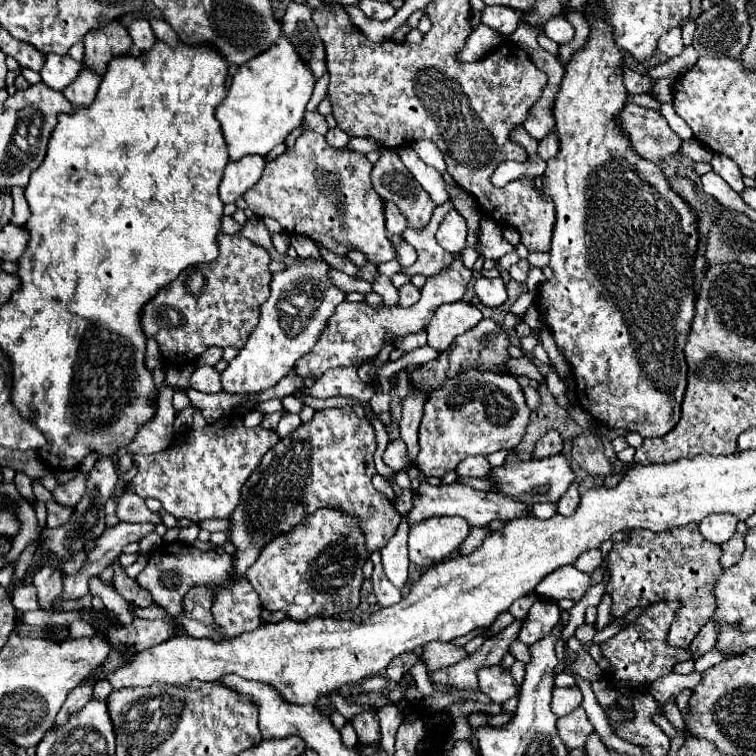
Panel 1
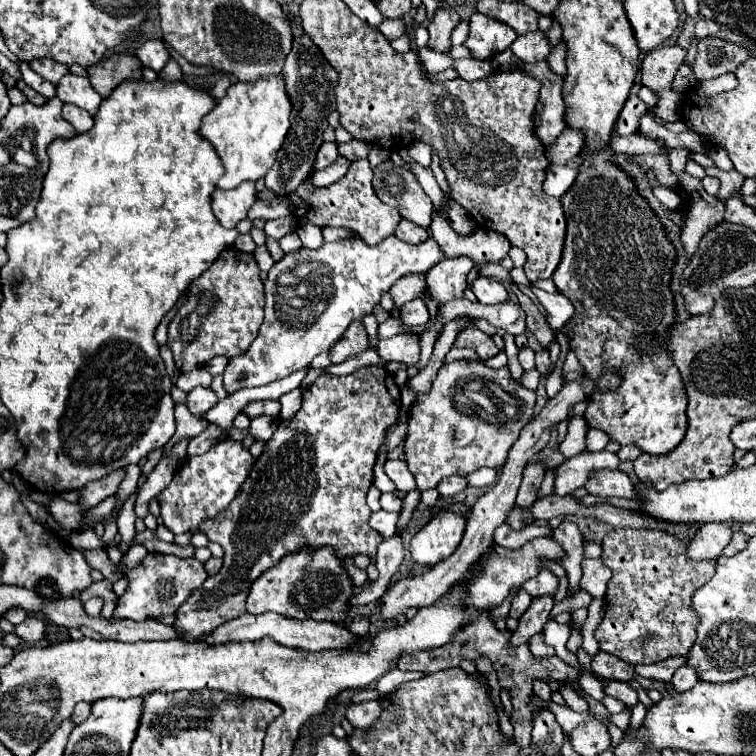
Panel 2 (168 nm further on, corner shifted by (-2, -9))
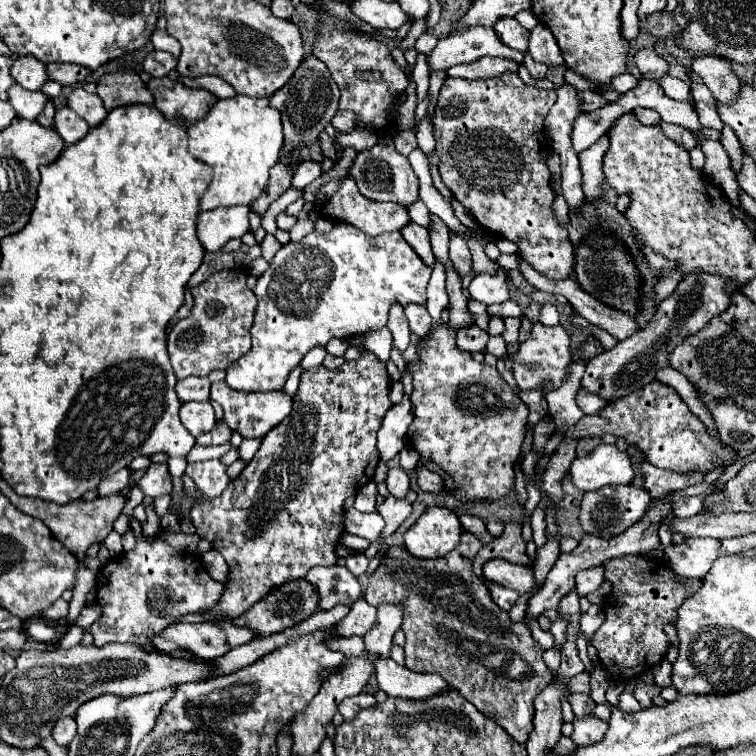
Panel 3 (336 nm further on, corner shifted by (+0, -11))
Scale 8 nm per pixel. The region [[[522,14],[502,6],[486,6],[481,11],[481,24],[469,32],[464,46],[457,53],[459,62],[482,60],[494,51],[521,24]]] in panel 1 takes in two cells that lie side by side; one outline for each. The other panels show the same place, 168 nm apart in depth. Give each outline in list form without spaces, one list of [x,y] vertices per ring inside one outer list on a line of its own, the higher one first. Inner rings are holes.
[[[486,6],[481,11],[481,24],[487,25],[502,37],[508,38],[517,30],[517,26],[521,24],[521,16],[520,12],[510,8]]]
[[[480,24],[476,29],[471,30],[466,40],[464,40],[464,46],[456,55],[457,61],[469,63],[482,60],[503,41],[504,37],[499,33],[494,32],[485,24]]]

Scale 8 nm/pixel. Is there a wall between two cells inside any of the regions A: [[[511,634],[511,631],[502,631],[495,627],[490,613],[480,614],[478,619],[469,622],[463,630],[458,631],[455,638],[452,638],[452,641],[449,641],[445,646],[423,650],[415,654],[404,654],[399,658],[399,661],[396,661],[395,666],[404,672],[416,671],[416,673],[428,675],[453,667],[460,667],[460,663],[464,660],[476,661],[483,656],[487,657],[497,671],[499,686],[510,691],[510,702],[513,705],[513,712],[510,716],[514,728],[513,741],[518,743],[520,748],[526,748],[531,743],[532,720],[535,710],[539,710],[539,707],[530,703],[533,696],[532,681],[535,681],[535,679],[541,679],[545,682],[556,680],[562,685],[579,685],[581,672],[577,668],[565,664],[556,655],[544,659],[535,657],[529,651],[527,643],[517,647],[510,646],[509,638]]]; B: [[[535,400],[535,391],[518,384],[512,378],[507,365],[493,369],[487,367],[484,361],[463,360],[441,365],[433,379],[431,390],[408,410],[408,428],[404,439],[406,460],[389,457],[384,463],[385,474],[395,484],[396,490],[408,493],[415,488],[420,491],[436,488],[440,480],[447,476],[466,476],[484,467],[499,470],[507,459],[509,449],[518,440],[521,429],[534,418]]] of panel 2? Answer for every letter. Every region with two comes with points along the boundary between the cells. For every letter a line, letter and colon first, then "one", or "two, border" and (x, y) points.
A: one
B: two, border (406, 460), (407, 468), (415, 480), (416, 487)

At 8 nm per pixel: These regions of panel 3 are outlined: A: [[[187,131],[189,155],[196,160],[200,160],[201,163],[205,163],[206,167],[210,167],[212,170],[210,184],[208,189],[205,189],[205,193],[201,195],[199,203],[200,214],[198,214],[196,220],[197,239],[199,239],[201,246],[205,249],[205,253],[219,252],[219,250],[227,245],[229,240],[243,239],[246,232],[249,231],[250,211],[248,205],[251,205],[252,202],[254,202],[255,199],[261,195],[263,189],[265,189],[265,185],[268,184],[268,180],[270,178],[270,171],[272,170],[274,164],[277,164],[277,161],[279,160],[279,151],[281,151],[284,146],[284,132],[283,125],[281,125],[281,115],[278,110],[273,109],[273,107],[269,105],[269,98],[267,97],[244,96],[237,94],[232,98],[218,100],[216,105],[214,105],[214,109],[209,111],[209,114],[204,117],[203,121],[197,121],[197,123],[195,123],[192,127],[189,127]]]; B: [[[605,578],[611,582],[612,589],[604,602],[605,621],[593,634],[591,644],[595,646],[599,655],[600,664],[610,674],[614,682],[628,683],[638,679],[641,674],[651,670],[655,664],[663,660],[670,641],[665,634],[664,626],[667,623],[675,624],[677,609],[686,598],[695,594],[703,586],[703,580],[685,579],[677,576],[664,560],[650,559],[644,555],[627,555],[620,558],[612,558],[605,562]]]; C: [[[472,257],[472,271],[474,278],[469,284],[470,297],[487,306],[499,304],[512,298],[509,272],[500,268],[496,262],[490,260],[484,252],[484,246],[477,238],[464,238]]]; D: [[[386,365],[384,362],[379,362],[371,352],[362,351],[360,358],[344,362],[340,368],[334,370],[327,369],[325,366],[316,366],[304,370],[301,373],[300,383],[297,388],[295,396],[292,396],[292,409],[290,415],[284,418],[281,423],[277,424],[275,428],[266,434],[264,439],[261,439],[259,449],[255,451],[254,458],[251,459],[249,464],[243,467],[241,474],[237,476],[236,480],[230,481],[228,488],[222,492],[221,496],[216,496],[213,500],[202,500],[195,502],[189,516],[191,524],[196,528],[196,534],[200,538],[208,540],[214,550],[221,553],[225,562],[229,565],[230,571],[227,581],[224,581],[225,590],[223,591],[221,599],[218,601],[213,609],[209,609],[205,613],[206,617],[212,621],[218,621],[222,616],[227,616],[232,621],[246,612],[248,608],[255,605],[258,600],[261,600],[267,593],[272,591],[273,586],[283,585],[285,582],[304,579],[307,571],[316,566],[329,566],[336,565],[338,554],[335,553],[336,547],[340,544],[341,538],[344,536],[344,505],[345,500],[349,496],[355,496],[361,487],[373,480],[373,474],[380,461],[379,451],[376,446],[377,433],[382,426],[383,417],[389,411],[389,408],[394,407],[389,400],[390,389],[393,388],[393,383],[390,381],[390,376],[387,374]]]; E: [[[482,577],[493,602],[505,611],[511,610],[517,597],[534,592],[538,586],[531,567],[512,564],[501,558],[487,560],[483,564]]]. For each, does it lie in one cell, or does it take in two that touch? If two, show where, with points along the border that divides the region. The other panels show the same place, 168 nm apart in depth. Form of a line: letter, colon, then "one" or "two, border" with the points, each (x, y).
A: two, border (247, 205), (219, 206), (200, 212)
B: one
C: two, border (501, 269), (495, 272), (482, 271), (474, 274)
D: one
E: two, border (484, 579), (486, 578), (512, 588), (520, 594)

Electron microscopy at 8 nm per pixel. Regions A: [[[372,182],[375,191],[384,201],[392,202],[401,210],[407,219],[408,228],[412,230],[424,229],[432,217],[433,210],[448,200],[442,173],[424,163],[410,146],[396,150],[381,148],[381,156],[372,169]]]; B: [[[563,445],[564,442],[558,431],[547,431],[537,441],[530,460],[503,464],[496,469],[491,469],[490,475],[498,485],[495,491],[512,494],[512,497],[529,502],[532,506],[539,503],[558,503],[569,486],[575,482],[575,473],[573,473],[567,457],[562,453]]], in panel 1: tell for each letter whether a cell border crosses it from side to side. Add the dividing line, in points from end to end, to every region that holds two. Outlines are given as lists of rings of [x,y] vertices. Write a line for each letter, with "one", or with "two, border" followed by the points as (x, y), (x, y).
A: two, border (396, 150), (396, 154), (406, 169), (430, 196), (432, 203), (436, 207)
B: two, border (561, 453), (557, 452), (543, 458), (531, 458)

